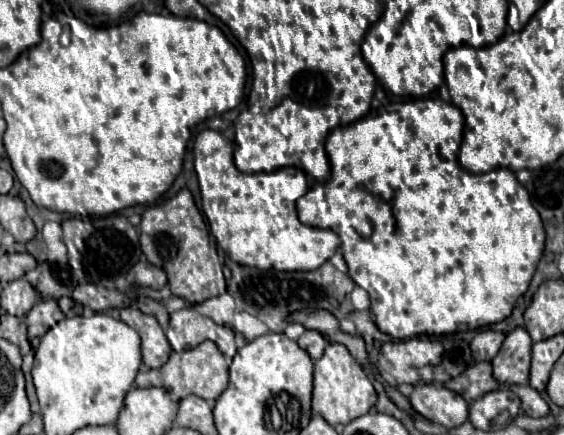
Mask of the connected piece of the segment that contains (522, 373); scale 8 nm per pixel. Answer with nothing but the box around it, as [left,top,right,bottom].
[493,328,533,384]

